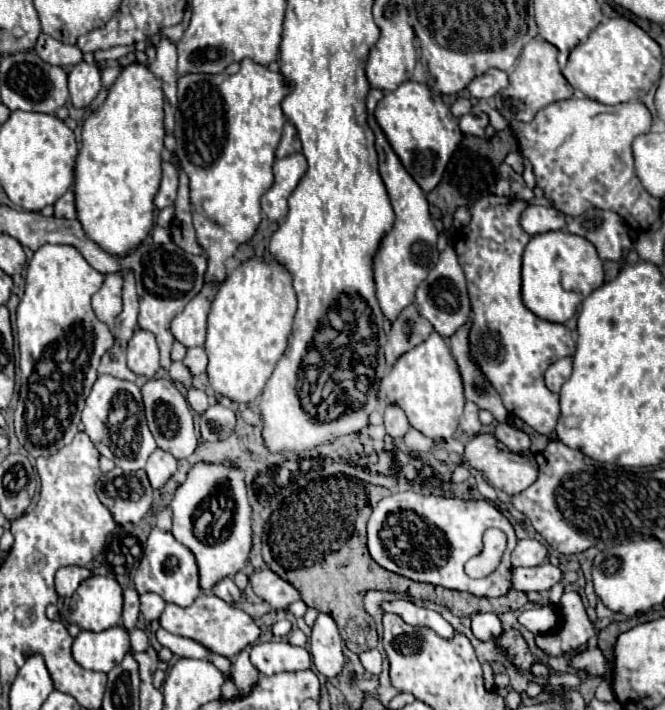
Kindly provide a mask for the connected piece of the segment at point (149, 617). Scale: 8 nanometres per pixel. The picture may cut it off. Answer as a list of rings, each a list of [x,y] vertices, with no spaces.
[[[143,593],[141,595],[141,613],[143,613],[147,623],[157,621],[161,617],[163,609],[165,609],[165,601],[159,595],[155,595],[155,593]]]

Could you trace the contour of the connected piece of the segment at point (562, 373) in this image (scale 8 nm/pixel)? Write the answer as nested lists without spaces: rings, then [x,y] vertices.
[[[563,357],[563,359],[555,361],[545,373],[547,387],[557,393],[561,389],[561,385],[571,377],[571,371],[573,371],[573,359],[571,357]]]

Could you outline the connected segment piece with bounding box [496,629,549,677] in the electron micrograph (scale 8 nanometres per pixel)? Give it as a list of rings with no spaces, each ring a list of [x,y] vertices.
[[[515,629],[503,631],[503,635],[497,638],[496,644],[506,651],[512,664],[517,665],[522,671],[530,671],[536,677],[548,674],[548,666],[538,663],[535,656],[529,653],[525,639]]]

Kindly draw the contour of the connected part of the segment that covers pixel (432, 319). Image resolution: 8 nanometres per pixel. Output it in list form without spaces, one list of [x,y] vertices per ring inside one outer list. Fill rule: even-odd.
[[[447,245],[445,251],[441,251],[437,265],[431,269],[431,273],[427,275],[423,285],[419,285],[415,303],[417,303],[419,313],[445,339],[449,339],[459,327],[463,327],[469,321],[471,305],[469,305],[469,295],[467,295],[467,287],[465,287],[465,275],[463,275],[463,269],[461,269],[451,245]]]

